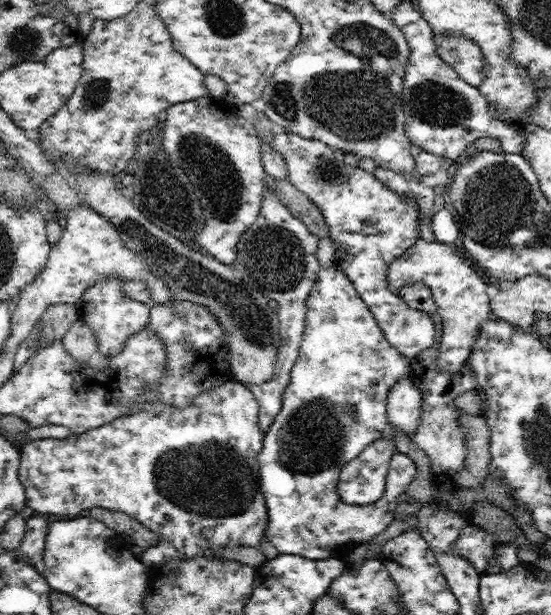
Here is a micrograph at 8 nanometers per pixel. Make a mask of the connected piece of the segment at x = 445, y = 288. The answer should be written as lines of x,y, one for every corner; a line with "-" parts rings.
419,238
412,247
407,248
402,256
398,256
392,264
387,268
387,283
391,292
399,296
402,288
406,288
408,284
426,284
432,292
438,315
443,324
443,336
441,340
441,348
438,355
438,363
442,369
446,369
450,373
457,373
469,360
472,348
476,340
481,334
481,327
486,321
492,318
490,309
490,298
486,291
487,284
476,272
474,268
469,266
456,254
455,248
448,244
438,241
427,242

